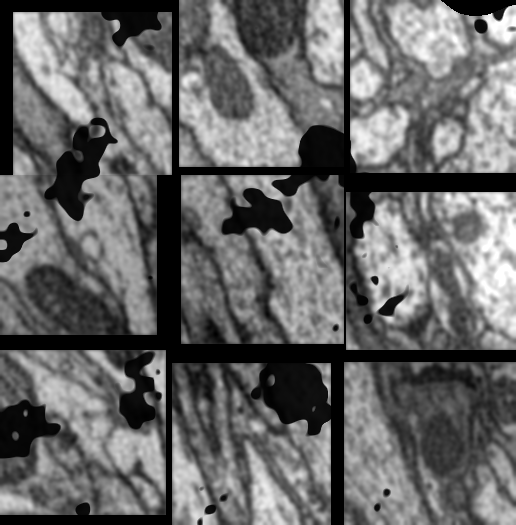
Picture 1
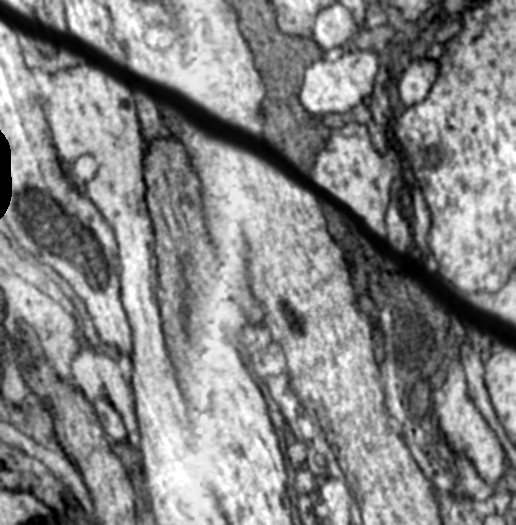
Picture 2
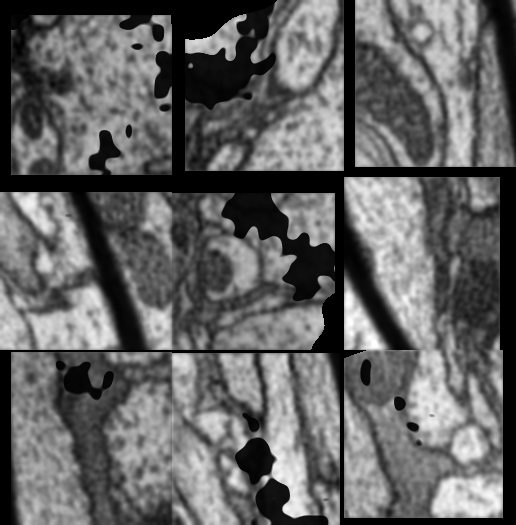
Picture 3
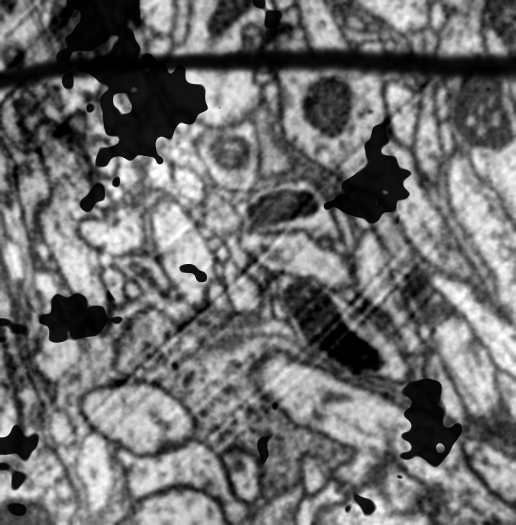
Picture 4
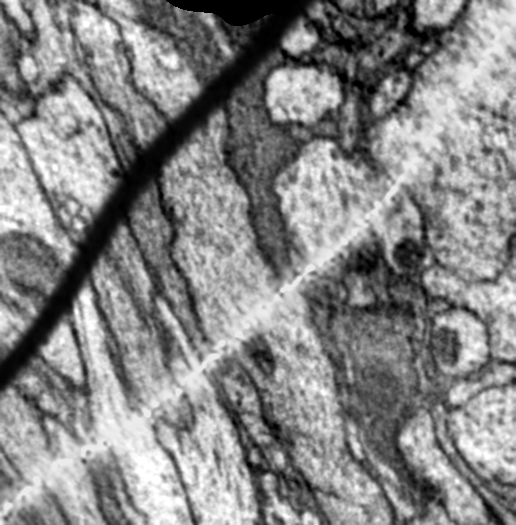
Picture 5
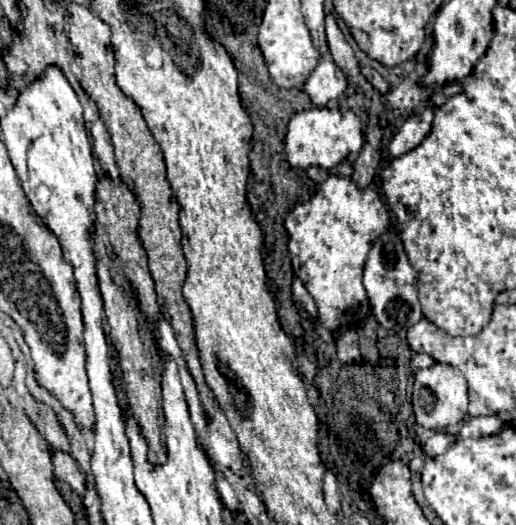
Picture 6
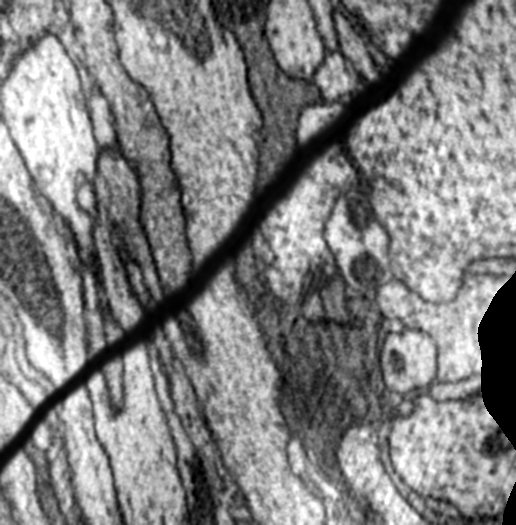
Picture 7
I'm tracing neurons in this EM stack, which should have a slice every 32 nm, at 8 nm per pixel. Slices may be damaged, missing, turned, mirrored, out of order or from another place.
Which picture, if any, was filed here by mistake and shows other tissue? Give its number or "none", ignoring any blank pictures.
4

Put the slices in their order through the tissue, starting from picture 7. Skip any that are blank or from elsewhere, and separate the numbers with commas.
7, 6, 5, 3, 2, 1

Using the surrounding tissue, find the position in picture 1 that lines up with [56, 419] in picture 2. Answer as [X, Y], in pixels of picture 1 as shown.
[93, 497]

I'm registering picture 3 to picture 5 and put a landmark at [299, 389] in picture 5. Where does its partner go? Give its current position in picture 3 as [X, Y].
[396, 291]

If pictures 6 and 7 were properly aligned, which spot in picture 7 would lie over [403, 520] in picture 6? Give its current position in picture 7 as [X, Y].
[371, 486]

